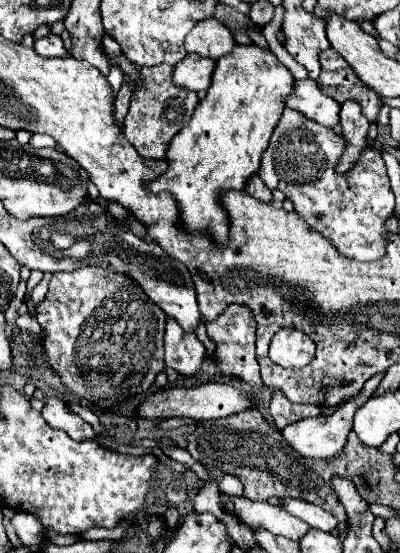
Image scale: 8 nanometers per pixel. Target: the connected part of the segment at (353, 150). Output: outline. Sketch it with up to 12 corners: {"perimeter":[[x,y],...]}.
{"perimeter":[[356,101],[340,111],[344,155],[336,173],[350,171],[368,145],[368,119]]}

